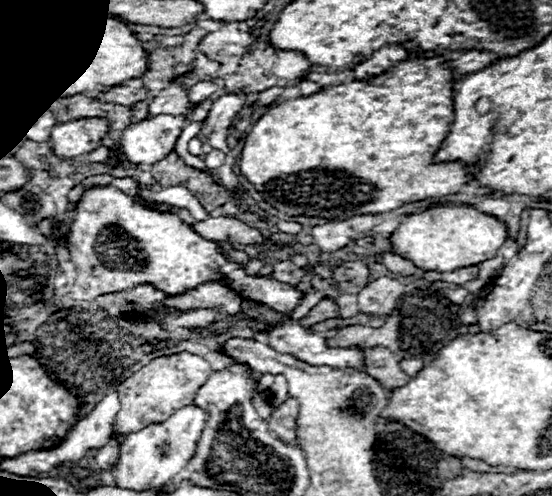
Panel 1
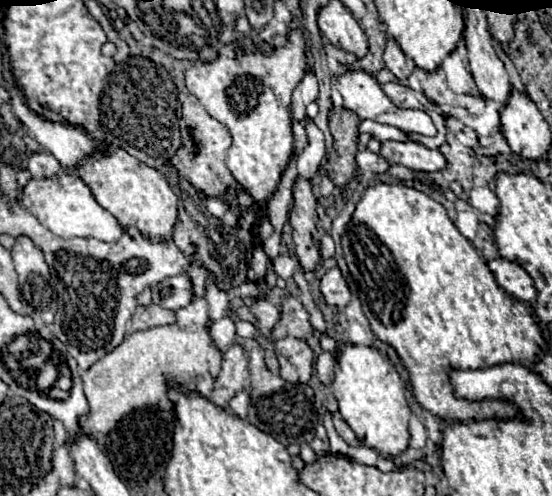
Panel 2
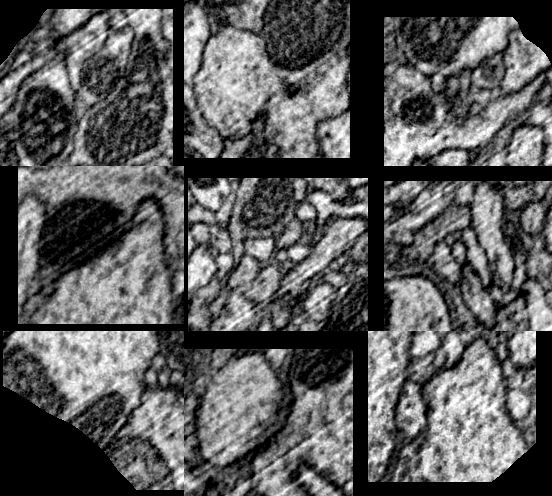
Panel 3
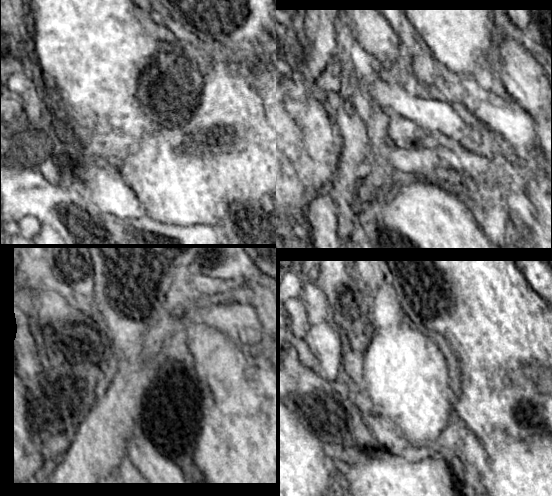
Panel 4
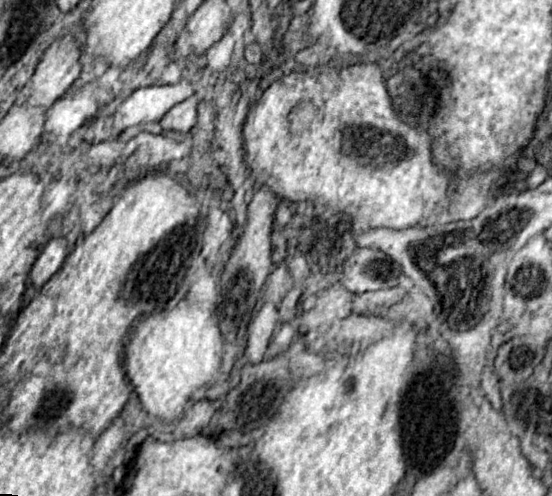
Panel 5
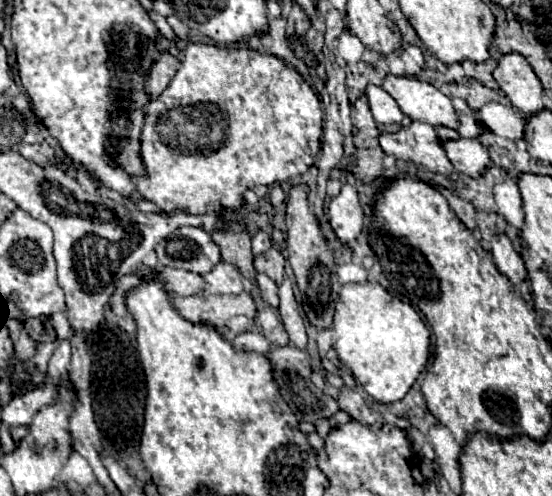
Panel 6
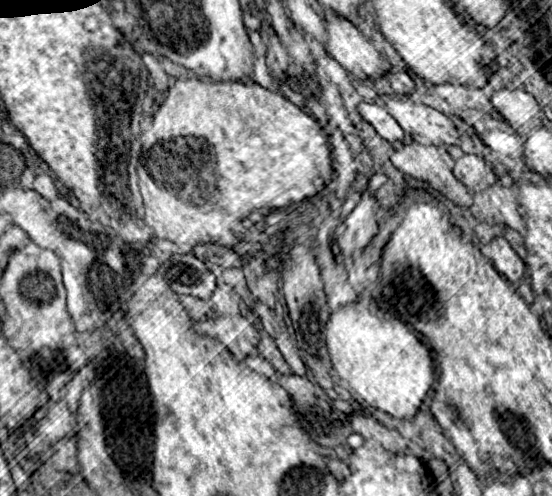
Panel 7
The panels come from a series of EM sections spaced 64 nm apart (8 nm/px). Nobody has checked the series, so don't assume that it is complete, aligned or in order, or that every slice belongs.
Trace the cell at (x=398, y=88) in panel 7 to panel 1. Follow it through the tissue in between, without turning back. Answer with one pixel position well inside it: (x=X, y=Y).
(x=124, y=94)

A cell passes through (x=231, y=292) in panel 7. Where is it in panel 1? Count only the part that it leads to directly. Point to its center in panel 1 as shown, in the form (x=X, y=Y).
(x=383, y=364)

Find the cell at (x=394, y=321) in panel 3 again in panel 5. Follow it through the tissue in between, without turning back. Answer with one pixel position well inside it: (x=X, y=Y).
(x=62, y=361)

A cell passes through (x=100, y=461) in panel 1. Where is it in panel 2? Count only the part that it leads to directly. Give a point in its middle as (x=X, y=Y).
(x=43, y=165)

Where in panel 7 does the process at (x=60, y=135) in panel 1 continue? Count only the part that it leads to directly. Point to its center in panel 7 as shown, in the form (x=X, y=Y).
(x=351, y=51)

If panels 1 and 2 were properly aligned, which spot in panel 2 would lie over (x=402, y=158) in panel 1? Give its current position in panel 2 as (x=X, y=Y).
(x=429, y=333)

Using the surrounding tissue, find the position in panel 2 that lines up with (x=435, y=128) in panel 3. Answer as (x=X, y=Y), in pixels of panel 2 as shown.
(x=269, y=85)

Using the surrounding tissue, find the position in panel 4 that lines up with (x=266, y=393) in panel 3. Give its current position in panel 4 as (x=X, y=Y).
(x=410, y=356)

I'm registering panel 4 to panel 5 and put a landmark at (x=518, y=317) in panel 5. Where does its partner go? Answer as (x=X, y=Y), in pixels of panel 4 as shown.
(x=79, y=303)

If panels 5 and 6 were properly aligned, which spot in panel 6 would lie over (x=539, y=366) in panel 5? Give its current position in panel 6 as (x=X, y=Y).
(x=12, y=337)

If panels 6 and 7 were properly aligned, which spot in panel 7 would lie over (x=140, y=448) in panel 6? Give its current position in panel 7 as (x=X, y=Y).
(x=153, y=475)

